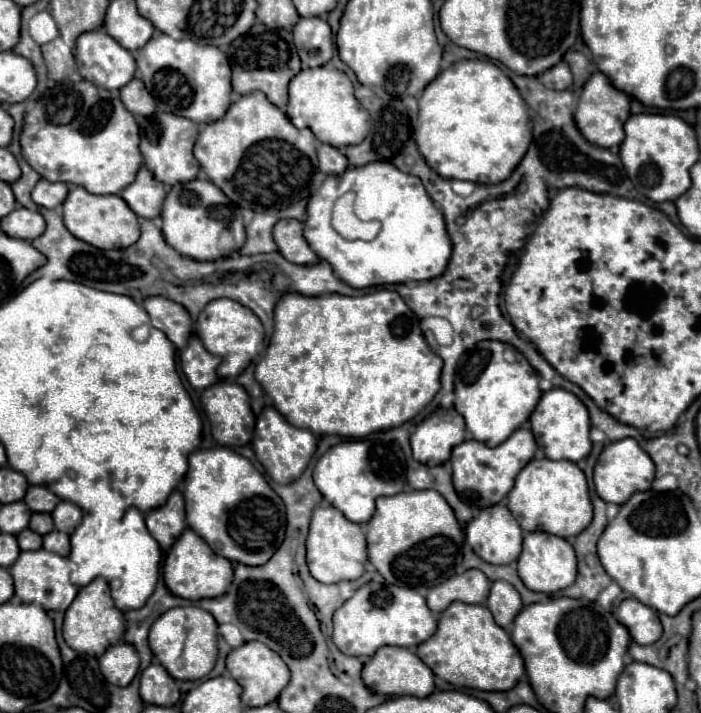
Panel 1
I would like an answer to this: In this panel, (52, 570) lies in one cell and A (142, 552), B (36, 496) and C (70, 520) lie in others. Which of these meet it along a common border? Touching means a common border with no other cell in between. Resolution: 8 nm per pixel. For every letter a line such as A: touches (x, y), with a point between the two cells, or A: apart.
A: touches (71, 572)
B: apart
C: apart

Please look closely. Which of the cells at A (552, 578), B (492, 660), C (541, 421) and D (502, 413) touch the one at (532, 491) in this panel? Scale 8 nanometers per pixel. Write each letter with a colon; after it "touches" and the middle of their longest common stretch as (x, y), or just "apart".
A: touches (548, 534)
B: apart
C: touches (559, 459)
D: apart

